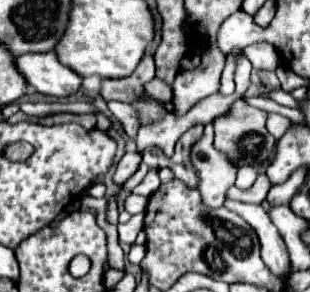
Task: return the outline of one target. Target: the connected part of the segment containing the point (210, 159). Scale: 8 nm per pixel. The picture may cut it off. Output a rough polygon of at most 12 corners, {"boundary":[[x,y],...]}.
{"boundary":[[214,129],[192,145],[204,203],[220,207],[238,165],[214,145]]}

